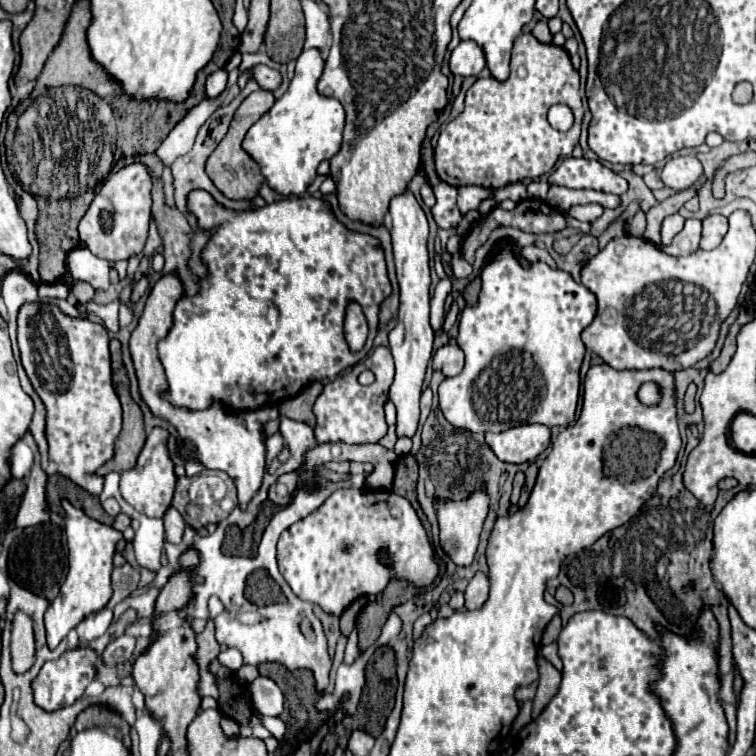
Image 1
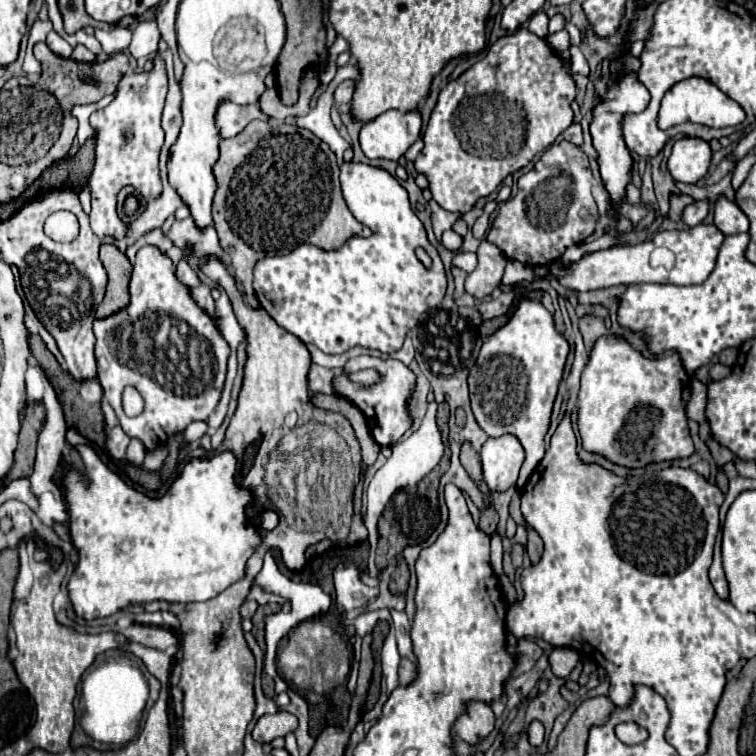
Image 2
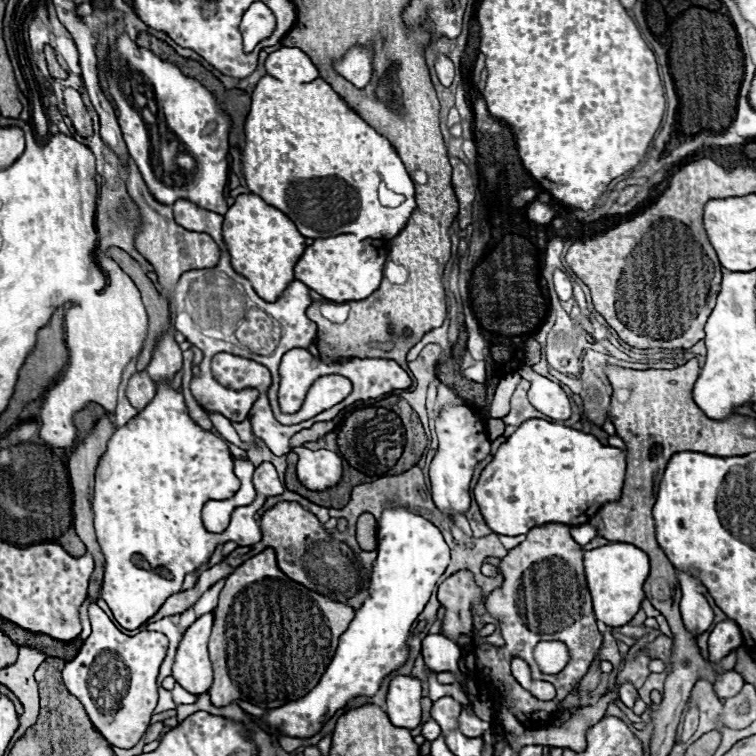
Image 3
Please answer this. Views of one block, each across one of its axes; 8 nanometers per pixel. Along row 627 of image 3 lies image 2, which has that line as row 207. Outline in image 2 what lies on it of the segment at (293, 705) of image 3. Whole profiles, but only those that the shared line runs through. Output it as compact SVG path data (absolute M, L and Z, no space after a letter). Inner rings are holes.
M344 162L344 164L340 166L340 182L342 182L344 200L346 200L350 212L354 214L354 218L356 218L358 222L362 222L364 226L368 226L374 234L372 234L370 238L350 238L350 240L340 248L340 252L322 252L320 248L310 246L312 252L310 252L310 254L304 254L304 252L302 252L302 246L298 246L298 248L296 248L294 252L290 252L288 256L272 256L272 258L262 258L262 260L258 260L258 264L256 264L256 268L254 268L254 290L256 290L258 302L260 302L260 306L262 306L284 330L288 330L290 334L298 336L304 344L314 344L314 346L318 346L318 348L320 348L322 352L326 352L326 354L332 354L332 352L346 352L346 350L352 348L352 346L362 346L362 348L370 348L370 350L380 350L380 352L386 352L386 354L398 352L398 350L402 348L402 344L404 344L406 334L408 334L408 332L414 328L414 324L418 322L420 314L426 312L428 308L438 306L440 300L442 300L444 294L446 294L446 272L444 272L442 260L440 260L436 248L428 242L426 230L424 230L422 222L418 220L418 216L414 214L414 210L412 210L412 206L410 206L408 192L404 190L404 186L402 186L388 170L384 170L384 168L380 168L380 166L362 164L362 162ZM416 246L426 248L426 252L428 252L430 258L432 258L432 268L424 268L424 264L416 258L416 254L414 254Z

